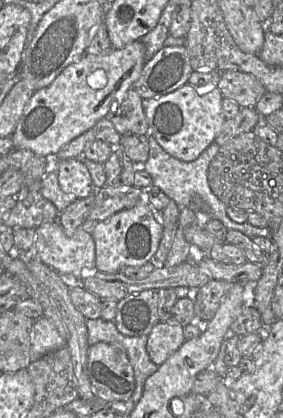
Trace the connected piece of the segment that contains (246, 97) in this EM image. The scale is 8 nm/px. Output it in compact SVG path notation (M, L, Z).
M233 70L221 74L217 87L223 97L235 101L240 107L255 108L259 99L267 92L263 84L253 75Z

